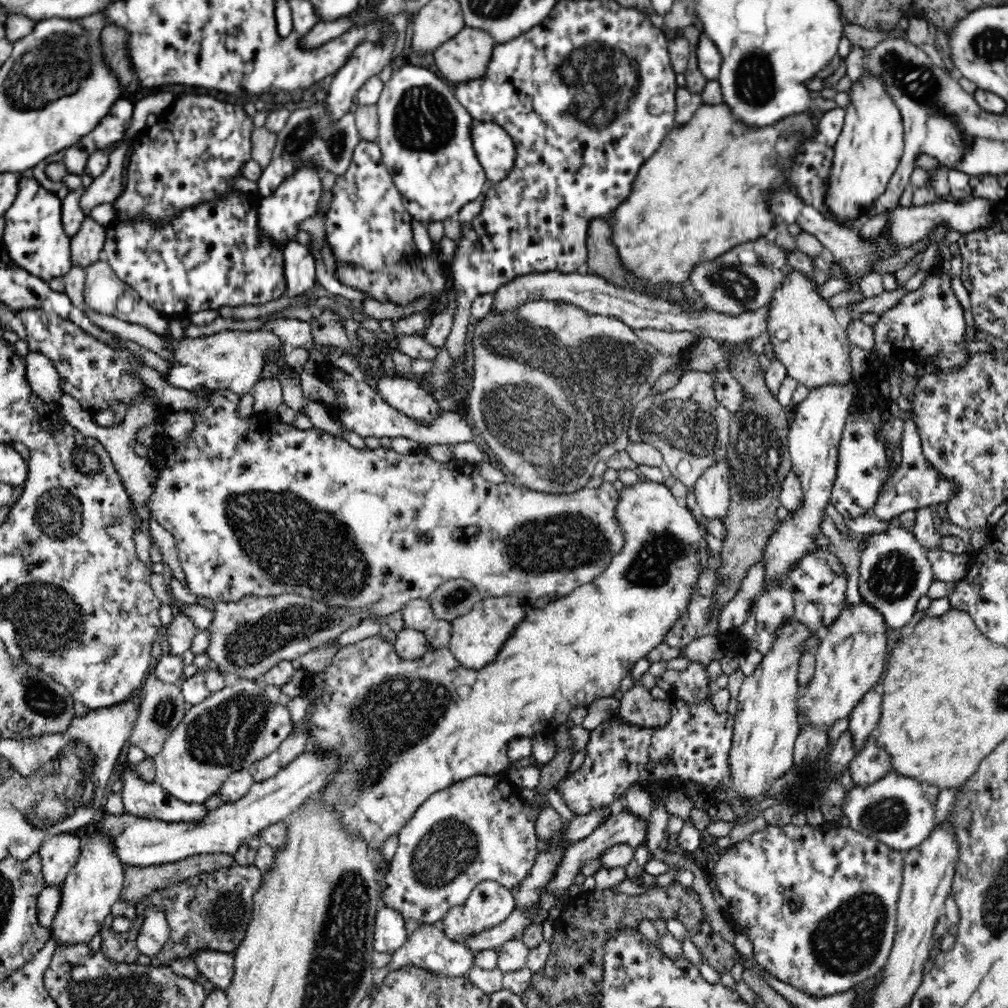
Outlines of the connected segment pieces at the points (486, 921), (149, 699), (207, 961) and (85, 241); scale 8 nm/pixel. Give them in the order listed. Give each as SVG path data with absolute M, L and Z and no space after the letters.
M483 880L478 883L467 896L464 904L450 908L440 920L439 927L443 930L446 939L462 943L468 936L480 934L494 928L515 909L514 895L511 889L498 884L495 880Z
M150 673L144 678L142 692L140 713L136 725L132 728L129 743L139 746L147 756L154 757L162 750L166 738L184 719L186 701L181 691L180 682L167 683Z
M194 951L191 956L200 973L214 985L214 988L227 990L234 976L235 956L222 951Z
M86 215L80 232L71 239L72 264L87 267L100 259L107 232L105 226Z

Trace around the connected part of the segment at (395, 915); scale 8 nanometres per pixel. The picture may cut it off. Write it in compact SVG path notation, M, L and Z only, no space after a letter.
M388 906L377 910L374 928L374 950L381 953L393 953L408 938L410 929L400 912Z

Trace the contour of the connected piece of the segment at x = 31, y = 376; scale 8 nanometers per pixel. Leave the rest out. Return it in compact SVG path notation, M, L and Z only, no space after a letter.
M29 352L25 359L27 378L34 393L50 404L58 403L63 392L54 363L38 352Z

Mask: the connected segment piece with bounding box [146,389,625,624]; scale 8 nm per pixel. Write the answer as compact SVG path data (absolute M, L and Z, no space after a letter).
M214 389L211 390L211 395L207 400L207 403L203 407L194 407L193 409L187 409L192 413L192 418L194 422L194 427L190 436L184 440L183 443L179 443L174 439L159 439L154 442L155 445L155 457L152 460L148 460L152 463L152 466L156 469L156 486L149 496L148 502L146 504L150 507L150 515L152 519L159 522L168 532L171 532L175 538L175 546L178 548L178 560L180 561L180 567L186 576L187 586L186 589L190 594L195 595L198 600L199 598L208 598L215 602L238 602L242 598L248 595L254 595L257 597L271 597L274 595L282 594L300 594L303 598L320 600L326 602L329 606L333 608L362 608L363 612L369 612L370 619L376 622L381 622L376 617L386 617L397 611L402 611L402 608L406 607L406 604L410 603L410 600L428 599L436 589L438 589L442 584L446 583L448 580L468 580L473 584L481 599L486 598L500 598L501 596L515 596L520 601L525 604L534 603L536 600L542 596L547 596L550 602L562 600L566 596L570 596L574 590L582 587L582 584L588 584L596 578L596 576L602 575L605 572L605 568L610 564L612 557L618 554L625 543L623 532L620 530L617 518L615 518L615 508L619 499L618 490L612 485L612 482L604 481L599 487L595 488L590 486L589 488L584 487L576 492L571 493L545 493L530 490L528 487L516 486L513 483L502 483L494 484L488 482L480 474L480 469L478 465L472 465L463 459L452 459L449 462L438 462L430 455L426 454L399 454L394 451L392 447L380 447L376 449L362 448L358 449L352 447L345 439L342 437L332 436L331 434L326 434L326 431L320 430L316 427L312 427L307 430L298 429L296 425L278 425L275 419L268 414L254 414L250 415L247 419L242 419L240 417L240 408L238 407L240 396L236 395L228 389Z

